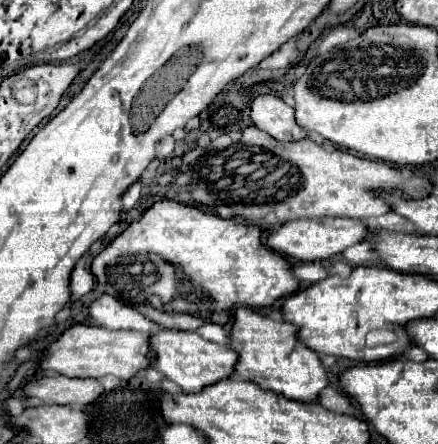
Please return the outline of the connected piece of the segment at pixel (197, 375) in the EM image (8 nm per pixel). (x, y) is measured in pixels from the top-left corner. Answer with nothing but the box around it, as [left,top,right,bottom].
[152,329,238,393]

